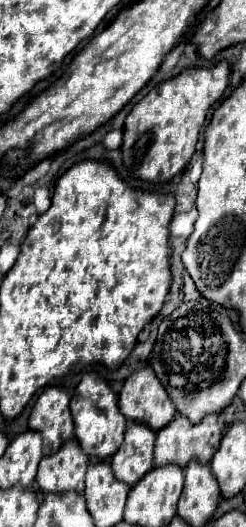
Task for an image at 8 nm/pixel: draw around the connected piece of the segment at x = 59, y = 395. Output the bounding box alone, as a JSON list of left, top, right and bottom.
[29,386,73,456]

